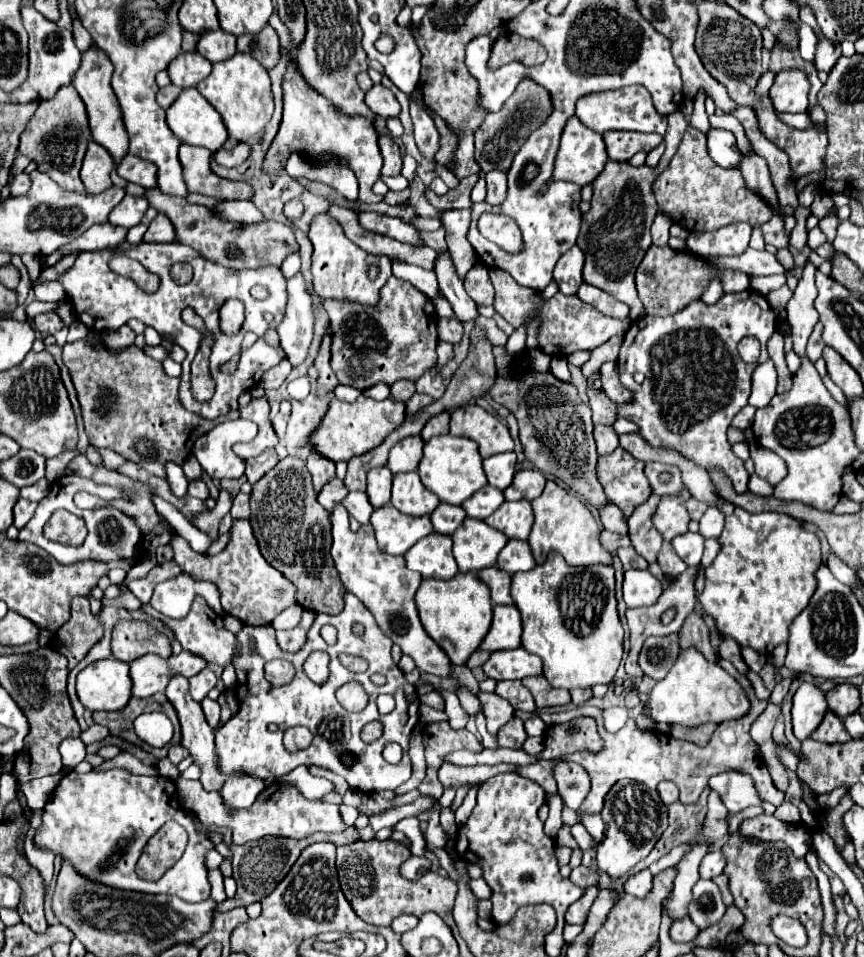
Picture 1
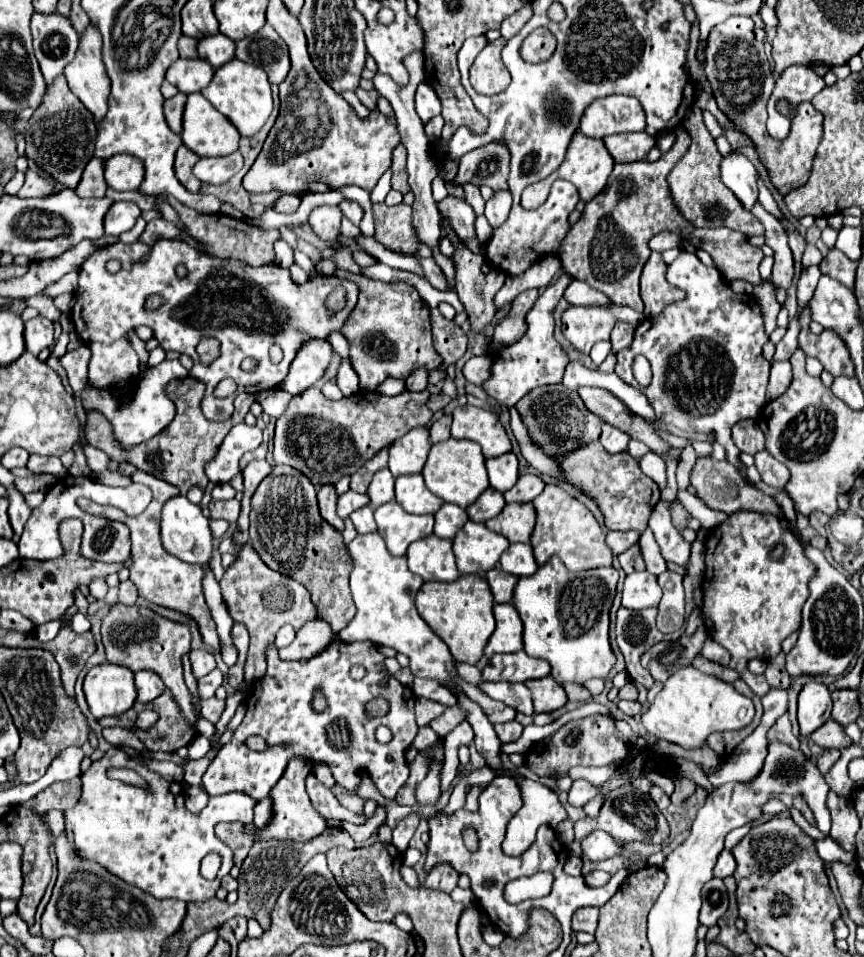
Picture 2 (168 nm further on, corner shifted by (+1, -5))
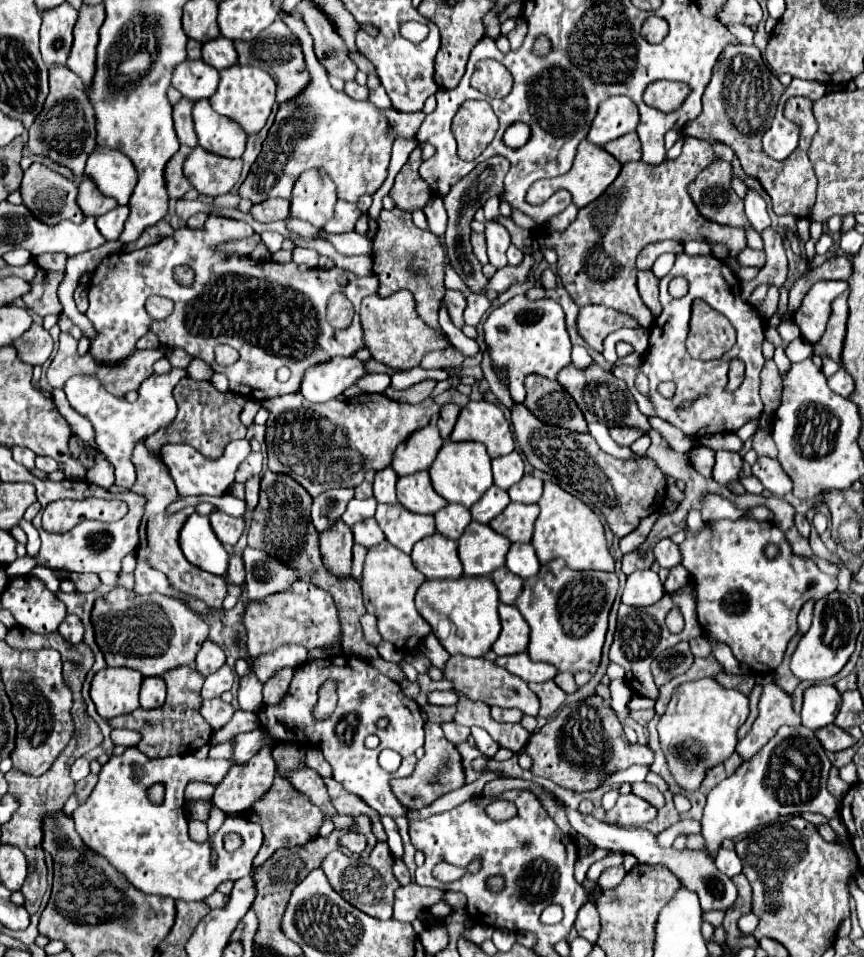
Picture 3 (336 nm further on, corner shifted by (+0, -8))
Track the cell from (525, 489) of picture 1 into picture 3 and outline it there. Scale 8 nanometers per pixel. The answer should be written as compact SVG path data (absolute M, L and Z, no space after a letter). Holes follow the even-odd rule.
M524 476L518 484L514 484L508 490L510 498L514 502L524 502L524 504L534 504L540 500L542 496L542 480L534 478L534 476Z

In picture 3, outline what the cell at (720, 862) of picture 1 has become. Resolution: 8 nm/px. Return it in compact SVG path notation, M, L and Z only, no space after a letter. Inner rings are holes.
M720 848L718 854L716 854L716 866L726 874L726 876L736 876L742 872L742 862L740 858L736 856L734 850L728 850L728 848Z

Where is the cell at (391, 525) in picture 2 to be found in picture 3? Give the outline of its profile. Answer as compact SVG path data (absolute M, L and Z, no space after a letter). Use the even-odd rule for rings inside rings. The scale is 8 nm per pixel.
M400 502L394 504L378 504L376 522L380 524L386 540L410 554L412 546L436 532L432 514L412 514Z

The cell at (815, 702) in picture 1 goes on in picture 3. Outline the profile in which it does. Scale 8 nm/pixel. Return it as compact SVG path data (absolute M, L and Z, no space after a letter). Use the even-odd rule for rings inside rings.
M814 684L806 688L802 704L802 724L812 730L832 724L838 714L840 702L840 692L830 684Z

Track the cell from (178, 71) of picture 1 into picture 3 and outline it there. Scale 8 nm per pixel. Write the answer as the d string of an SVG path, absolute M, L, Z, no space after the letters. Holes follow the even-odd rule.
M184 60L174 68L172 86L192 102L210 98L218 88L218 70L204 60Z

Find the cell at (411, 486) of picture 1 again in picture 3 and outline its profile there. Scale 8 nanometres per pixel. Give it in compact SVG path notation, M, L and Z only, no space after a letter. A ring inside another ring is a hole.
M426 470L410 476L400 476L396 484L396 492L398 492L398 502L416 514L436 514L440 508L448 504L432 488Z

